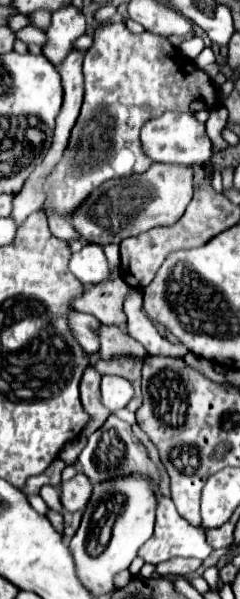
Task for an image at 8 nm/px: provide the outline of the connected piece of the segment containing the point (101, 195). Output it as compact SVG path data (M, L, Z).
M152 163L144 173L132 173L122 179L106 181L80 205L70 223L88 243L120 243L126 237L140 235L152 227L174 225L186 211L194 193L194 171L190 165Z

